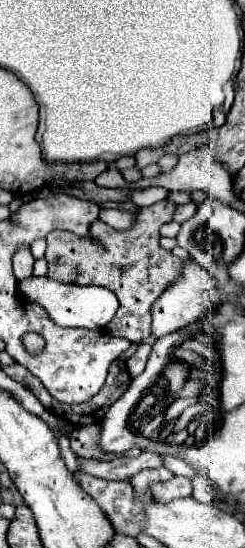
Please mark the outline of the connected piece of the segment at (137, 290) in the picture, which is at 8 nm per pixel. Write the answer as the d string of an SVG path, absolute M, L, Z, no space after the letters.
M168 199L158 201L150 207L142 207L136 225L128 231L112 231L110 225L96 219L90 225L92 237L78 237L70 231L48 233L46 277L74 285L100 285L116 293L120 309L116 311L114 321L106 325L105 332L113 337L128 339L132 343L140 343L146 335L150 335L150 307L154 299L158 299L168 283L178 279L178 271L182 267L182 261L164 251L158 243L160 227L172 221L174 209L176 205Z

